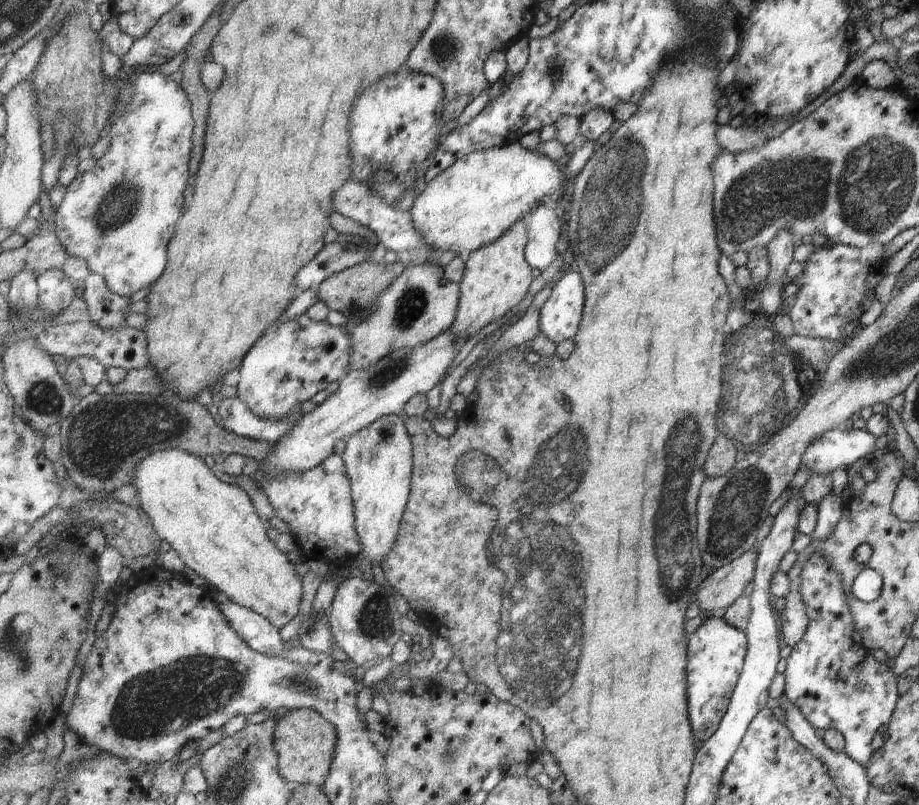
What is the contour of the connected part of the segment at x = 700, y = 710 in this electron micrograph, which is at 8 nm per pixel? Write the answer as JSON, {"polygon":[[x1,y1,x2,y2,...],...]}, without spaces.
{"polygon":[[708,617,689,636,688,699,689,718,696,738,707,740,720,724,732,692,736,688,747,654,748,640,745,634,721,617]]}

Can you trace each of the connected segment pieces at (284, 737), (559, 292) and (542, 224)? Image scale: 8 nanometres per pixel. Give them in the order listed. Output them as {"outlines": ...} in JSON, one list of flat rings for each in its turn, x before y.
{"outlines":[[[311,708,293,709,277,720,275,748,280,756,280,772,292,785,315,784,323,787,336,755,338,728]],[[575,267,567,268,541,310,541,333,558,345,574,340,584,319,586,300,584,278]],[[546,203,537,206,524,222,528,225,529,234,526,258,532,268,547,270,561,257,557,244,563,220,557,217,554,206]]]}

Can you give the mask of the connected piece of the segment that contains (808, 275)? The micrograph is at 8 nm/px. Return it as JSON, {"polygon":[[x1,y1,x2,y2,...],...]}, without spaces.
{"polygon":[[832,244,827,247,813,248,811,256,805,260,802,271,792,279,798,285,795,293,795,302,789,310,789,316,794,334,807,338,823,338,823,340,841,340,847,338,857,328,859,317,862,314,861,302,865,296,865,278,869,274,877,274,885,267,884,246,869,244,863,248,853,248,843,244]]}

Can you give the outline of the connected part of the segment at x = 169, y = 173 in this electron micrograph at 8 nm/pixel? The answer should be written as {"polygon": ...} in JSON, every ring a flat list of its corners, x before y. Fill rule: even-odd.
{"polygon":[[138,69,132,74,135,75,133,98,123,114,108,127,110,149,97,160,93,169,76,174,65,188,63,200,55,212,62,251,85,260,92,272,105,278,113,292,124,297,151,287,167,270,167,246,183,216,194,147,192,100,185,89,161,72]]}

